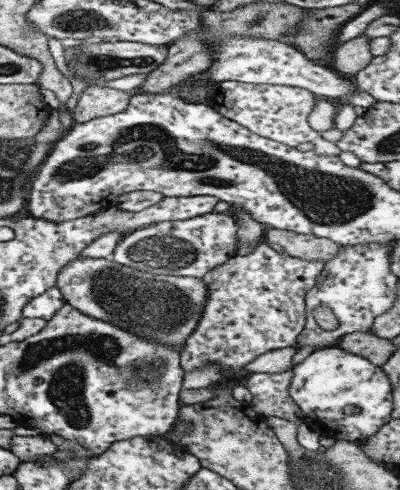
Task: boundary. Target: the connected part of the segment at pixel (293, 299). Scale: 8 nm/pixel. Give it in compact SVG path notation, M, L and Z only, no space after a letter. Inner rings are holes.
M261 240L251 254L236 255L212 268L202 276L207 285L208 299L201 320L181 351L184 374L207 363L217 363L222 366L223 374L231 375L241 371L242 366L260 354L297 347L296 338L307 322L305 295L315 286L323 267L323 261L279 254Z

